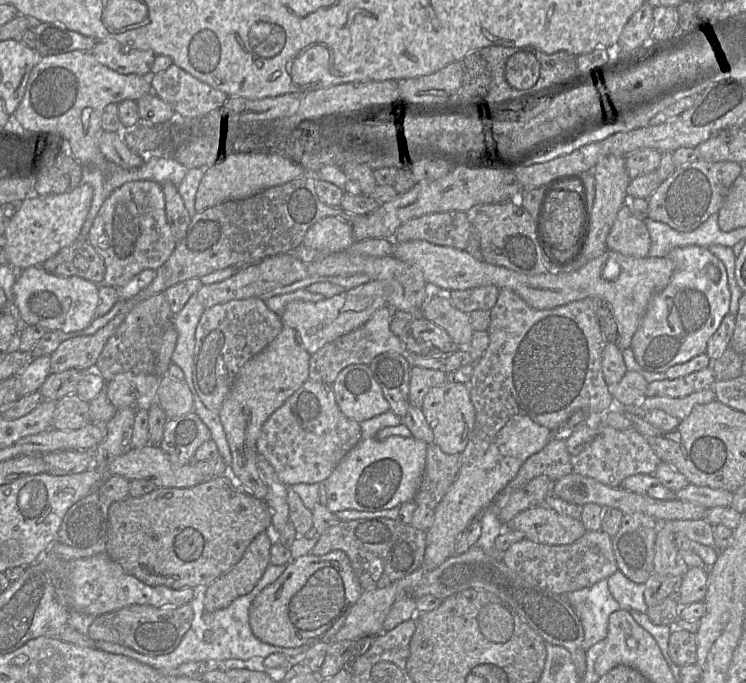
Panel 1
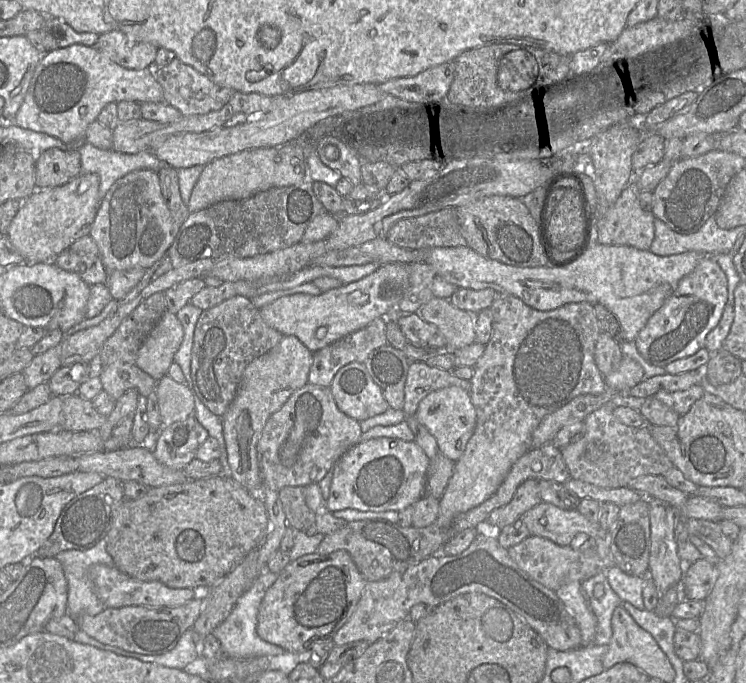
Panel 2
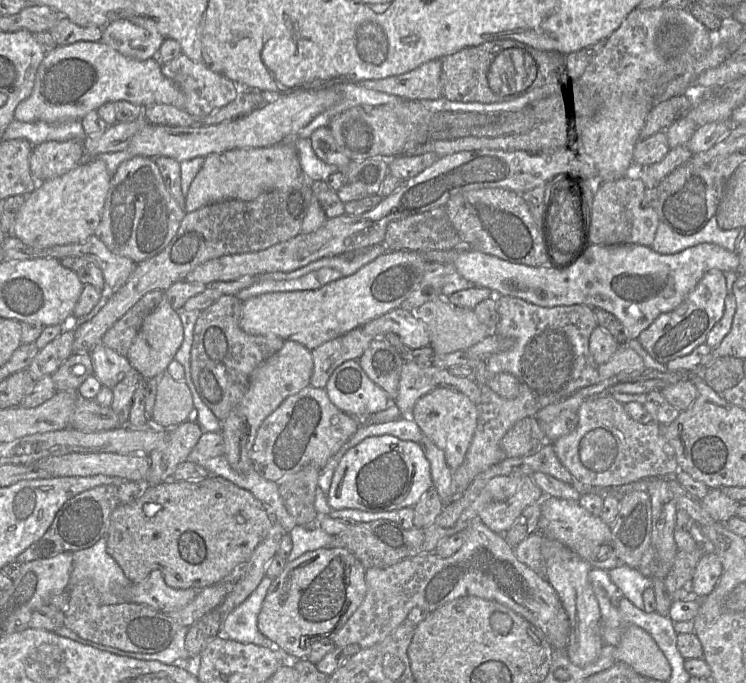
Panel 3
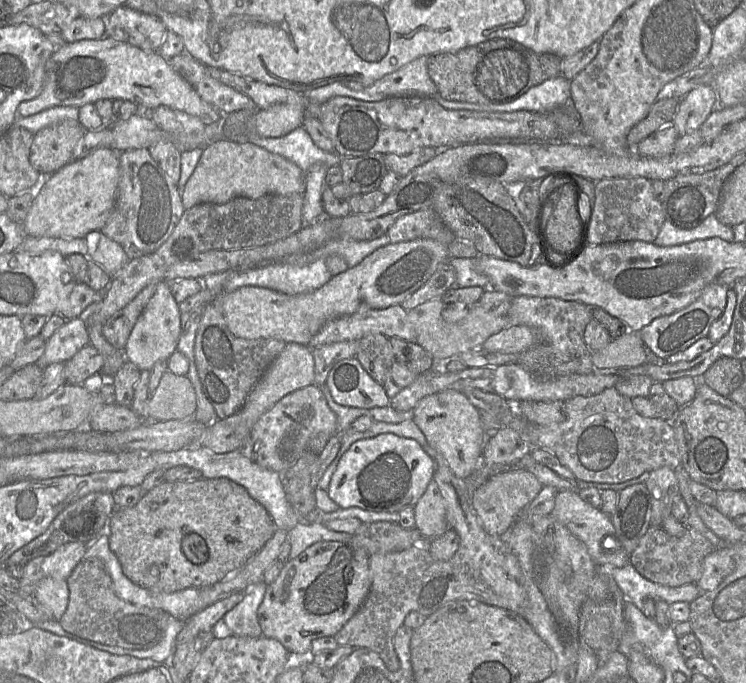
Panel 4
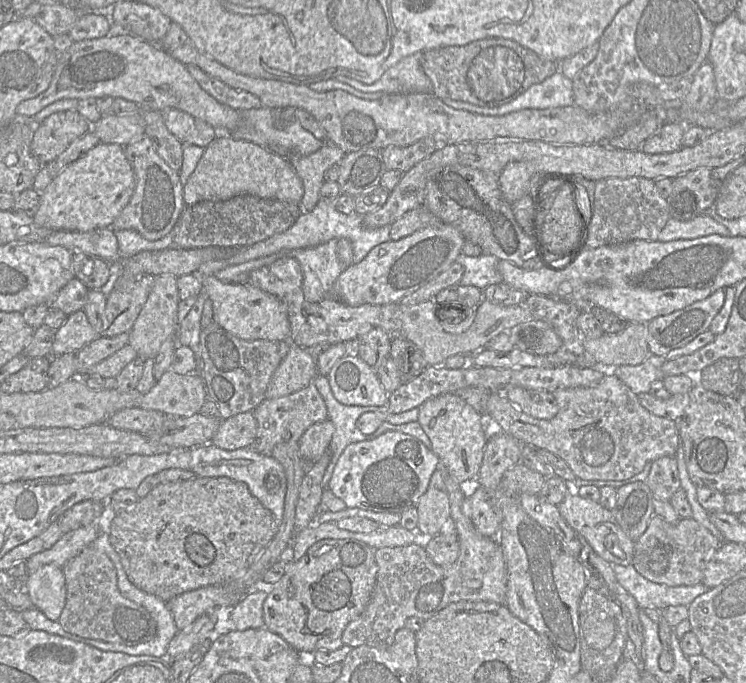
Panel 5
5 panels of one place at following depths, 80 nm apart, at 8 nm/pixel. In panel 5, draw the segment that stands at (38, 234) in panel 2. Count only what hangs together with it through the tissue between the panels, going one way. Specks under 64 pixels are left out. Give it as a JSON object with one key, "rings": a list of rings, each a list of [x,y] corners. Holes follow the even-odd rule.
{"rings":[[[99,143],[66,166],[40,193],[35,223],[52,231],[86,232],[109,228],[128,204],[135,188],[134,171],[119,144]]]}

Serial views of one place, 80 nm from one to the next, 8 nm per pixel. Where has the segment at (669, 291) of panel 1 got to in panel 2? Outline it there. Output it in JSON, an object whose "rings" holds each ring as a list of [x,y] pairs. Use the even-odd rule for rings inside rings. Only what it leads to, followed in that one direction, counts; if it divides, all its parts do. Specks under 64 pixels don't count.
{"rings":[[[704,256],[695,269],[679,281],[676,290],[636,336],[634,342],[641,356],[650,364],[664,368],[705,347],[706,336],[719,323],[727,303],[727,284],[717,261],[712,256]]]}

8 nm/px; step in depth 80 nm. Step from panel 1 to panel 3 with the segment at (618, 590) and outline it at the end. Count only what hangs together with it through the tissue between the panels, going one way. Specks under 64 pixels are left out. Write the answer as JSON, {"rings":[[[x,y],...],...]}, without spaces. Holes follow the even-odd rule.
{"rings":[[[620,565],[607,571],[620,595],[631,601],[638,609],[644,610],[643,592],[653,587],[651,578],[645,577],[637,568]]]}

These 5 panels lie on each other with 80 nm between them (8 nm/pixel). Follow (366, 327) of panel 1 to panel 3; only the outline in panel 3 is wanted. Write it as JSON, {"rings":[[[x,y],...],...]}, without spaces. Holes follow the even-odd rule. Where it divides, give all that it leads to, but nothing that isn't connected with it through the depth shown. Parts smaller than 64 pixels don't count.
{"rings":[[[356,328],[313,349],[310,385],[325,388],[333,371],[347,360],[359,360],[373,339],[361,328]]]}

